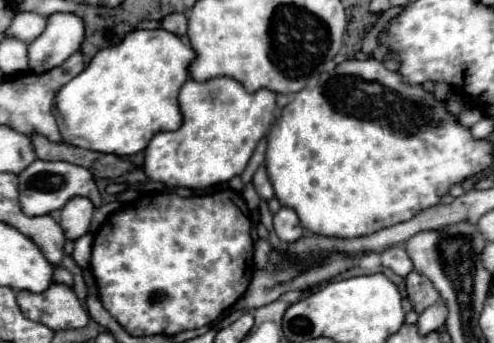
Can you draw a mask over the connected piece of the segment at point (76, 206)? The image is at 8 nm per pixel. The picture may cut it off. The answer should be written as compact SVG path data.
M73 197L61 209L61 229L65 237L75 241L89 231L89 223L93 217L93 203L87 197Z

